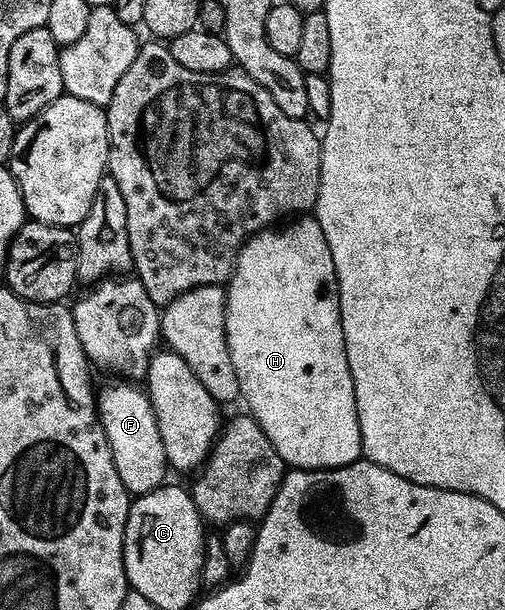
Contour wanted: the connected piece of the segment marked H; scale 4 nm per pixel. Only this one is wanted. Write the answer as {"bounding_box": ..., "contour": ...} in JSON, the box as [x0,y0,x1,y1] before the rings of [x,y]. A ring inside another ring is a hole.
{"bounding_box":[225,214,363,472],"contour":[[[303,214],[282,226],[264,228],[256,232],[240,246],[235,262],[235,271],[225,285],[227,301],[225,302],[225,334],[229,346],[229,358],[233,358],[233,370],[237,374],[239,395],[242,403],[247,403],[246,411],[265,430],[269,442],[273,442],[273,450],[281,454],[284,465],[292,469],[307,468],[316,472],[319,468],[340,468],[349,466],[354,460],[363,456],[361,446],[361,426],[357,414],[357,402],[353,390],[353,374],[349,370],[349,358],[345,354],[345,334],[341,330],[341,314],[339,313],[339,287],[333,266],[333,254],[329,254],[329,242],[325,242],[325,234],[314,215]]]}

